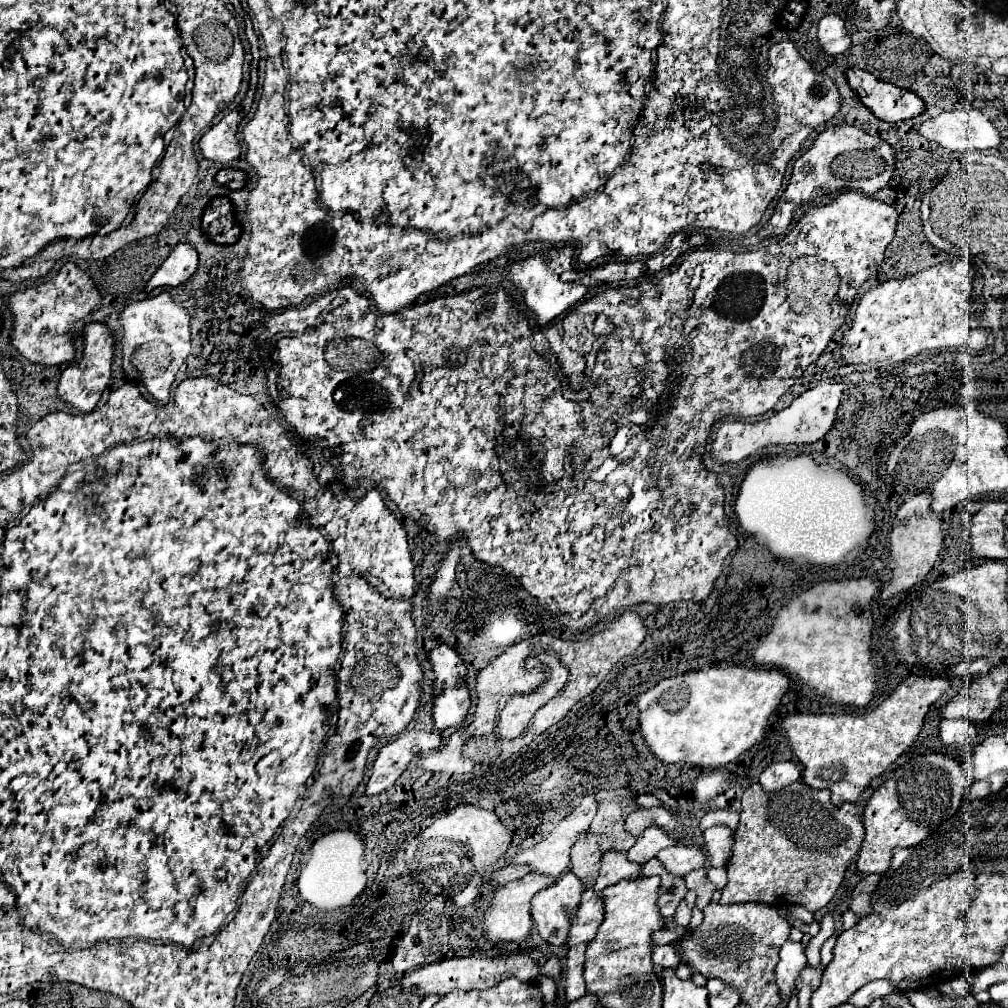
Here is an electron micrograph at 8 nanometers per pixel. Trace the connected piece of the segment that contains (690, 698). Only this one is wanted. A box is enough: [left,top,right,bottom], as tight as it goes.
[639,665,791,769]

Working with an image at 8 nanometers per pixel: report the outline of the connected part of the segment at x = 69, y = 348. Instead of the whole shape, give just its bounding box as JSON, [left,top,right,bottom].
[7,261,101,365]

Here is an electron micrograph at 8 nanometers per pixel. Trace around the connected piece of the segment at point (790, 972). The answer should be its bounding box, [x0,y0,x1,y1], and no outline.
[775,941,807,1003]

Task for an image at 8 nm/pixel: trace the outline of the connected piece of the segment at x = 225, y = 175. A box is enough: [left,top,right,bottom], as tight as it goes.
[217,169,247,189]

